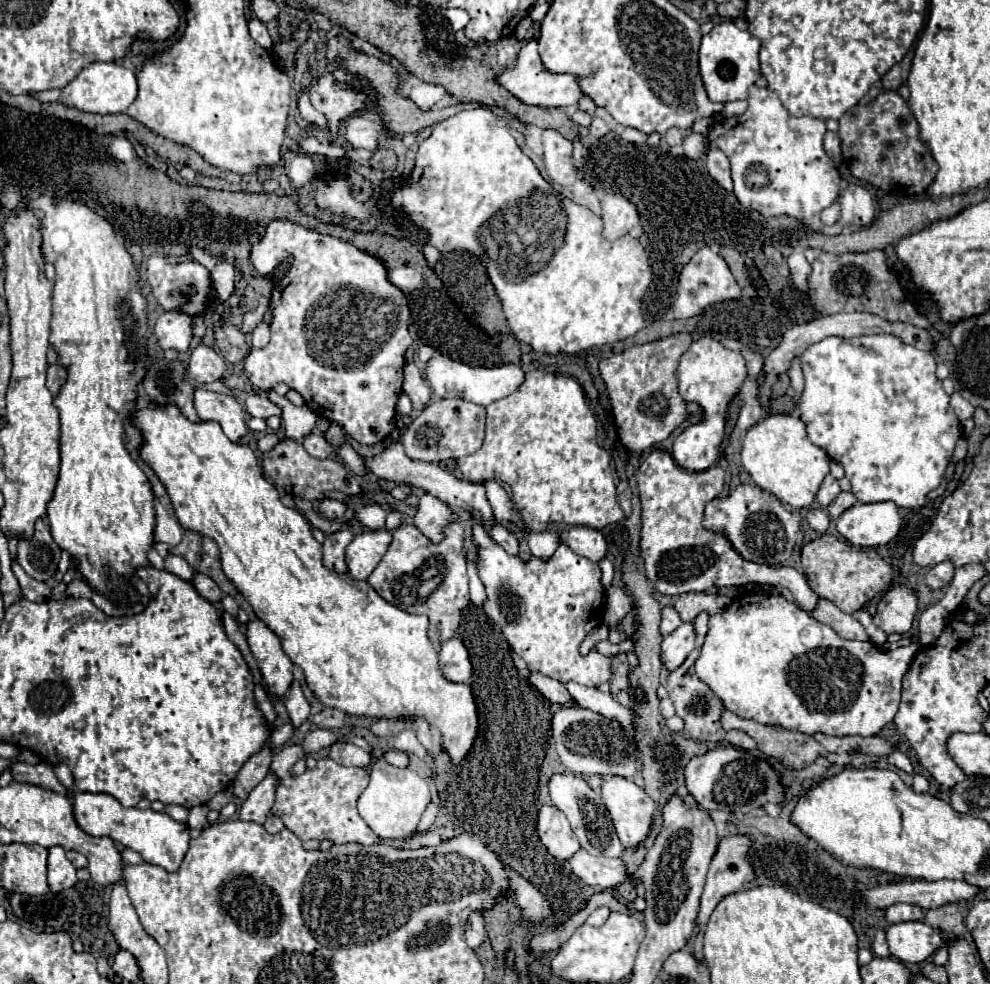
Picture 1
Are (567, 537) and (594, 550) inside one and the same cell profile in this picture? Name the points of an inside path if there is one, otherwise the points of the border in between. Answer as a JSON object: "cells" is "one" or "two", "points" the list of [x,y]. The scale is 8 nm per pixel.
{"cells":"one","points":[[579,545]]}

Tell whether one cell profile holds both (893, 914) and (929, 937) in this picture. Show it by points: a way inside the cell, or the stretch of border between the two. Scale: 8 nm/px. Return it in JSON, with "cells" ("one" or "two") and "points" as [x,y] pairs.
{"cells":"two","points":[[888,925],[901,922],[923,920]]}

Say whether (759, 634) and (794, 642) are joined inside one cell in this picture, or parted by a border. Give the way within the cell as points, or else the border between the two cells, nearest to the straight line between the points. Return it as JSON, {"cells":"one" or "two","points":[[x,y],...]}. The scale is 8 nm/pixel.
{"cells":"one","points":[[777,635]]}

